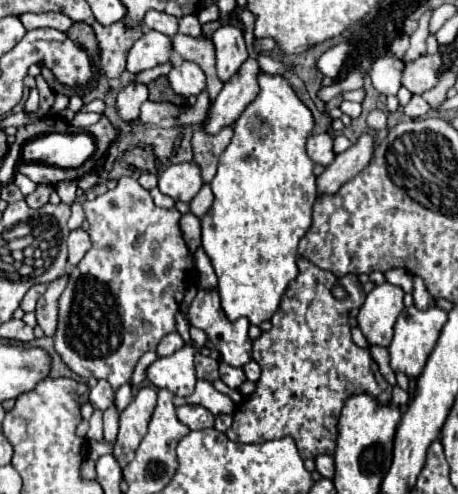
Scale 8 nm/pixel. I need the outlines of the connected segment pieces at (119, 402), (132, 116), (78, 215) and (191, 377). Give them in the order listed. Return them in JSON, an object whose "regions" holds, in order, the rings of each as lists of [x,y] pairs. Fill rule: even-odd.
{"regions":[[[[124,384],[124,386],[120,386],[118,390],[116,390],[116,408],[118,408],[118,412],[122,412],[126,406],[128,406],[128,402],[132,400],[132,394],[130,394],[130,384]]],[[[128,84],[118,92],[116,98],[116,110],[118,118],[132,124],[134,120],[140,118],[140,106],[142,102],[148,100],[148,86],[144,84]]],[[[74,202],[74,204],[72,204],[72,216],[70,216],[70,220],[68,220],[68,228],[70,228],[70,230],[80,228],[82,220],[84,220],[84,210],[82,210],[80,202]]],[[[184,344],[172,356],[158,358],[146,368],[146,378],[156,388],[168,388],[176,396],[188,396],[194,390],[196,374],[194,374],[194,344]]]]}

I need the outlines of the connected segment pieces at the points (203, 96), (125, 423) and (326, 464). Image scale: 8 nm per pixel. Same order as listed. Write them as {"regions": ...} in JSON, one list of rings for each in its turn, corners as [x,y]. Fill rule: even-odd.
{"regions":[[[[202,90],[200,94],[198,94],[198,100],[196,100],[196,104],[192,106],[192,108],[186,108],[186,112],[182,112],[180,116],[178,116],[178,126],[182,126],[182,124],[198,124],[200,120],[202,120],[202,114],[206,114],[206,106],[210,104],[210,98],[208,98],[208,92],[206,90]]],[[[146,386],[140,388],[130,406],[120,414],[120,432],[116,440],[116,450],[112,452],[120,468],[124,468],[134,458],[146,434],[154,406],[156,406],[156,390]]],[[[318,456],[316,458],[316,470],[324,476],[324,478],[332,478],[334,476],[334,458],[332,456]]]]}

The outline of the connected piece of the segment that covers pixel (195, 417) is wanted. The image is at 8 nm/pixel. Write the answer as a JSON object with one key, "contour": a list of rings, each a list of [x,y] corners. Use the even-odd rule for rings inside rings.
{"contour":[[[184,404],[178,410],[178,420],[186,424],[190,430],[204,430],[214,426],[214,414],[206,410],[204,406],[194,406],[194,404]]]}

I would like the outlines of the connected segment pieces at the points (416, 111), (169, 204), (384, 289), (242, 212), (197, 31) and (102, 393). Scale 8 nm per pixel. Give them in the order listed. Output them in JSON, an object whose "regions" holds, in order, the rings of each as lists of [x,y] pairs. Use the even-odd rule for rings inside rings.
{"regions":[[[[413,95],[410,104],[404,106],[404,112],[410,116],[410,118],[420,118],[420,116],[426,116],[430,112],[430,106],[428,102],[419,95]]],[[[158,188],[150,190],[150,194],[152,194],[154,204],[156,204],[156,206],[160,206],[160,208],[174,208],[174,206],[176,206],[176,204],[174,204],[174,200],[172,200],[170,196],[164,196]]],[[[390,282],[376,286],[366,296],[366,302],[362,304],[356,320],[370,346],[390,346],[394,322],[404,310],[402,296],[404,292]]],[[[258,74],[260,92],[248,104],[242,116],[234,122],[234,136],[220,156],[218,172],[210,184],[214,192],[212,212],[202,218],[202,248],[210,256],[218,276],[218,292],[222,310],[228,320],[246,316],[250,324],[260,326],[278,310],[286,286],[296,278],[298,240],[306,234],[312,222],[312,206],[316,202],[314,162],[306,154],[308,136],[314,130],[314,116],[308,106],[296,96],[292,84],[280,74]]],[[[188,14],[188,16],[182,16],[178,24],[180,24],[180,28],[178,28],[178,32],[180,32],[180,34],[192,36],[192,38],[208,38],[208,36],[202,32],[202,24],[198,22],[196,14]]],[[[98,380],[94,388],[90,388],[90,404],[92,408],[106,410],[114,400],[114,390],[106,380]]]]}

